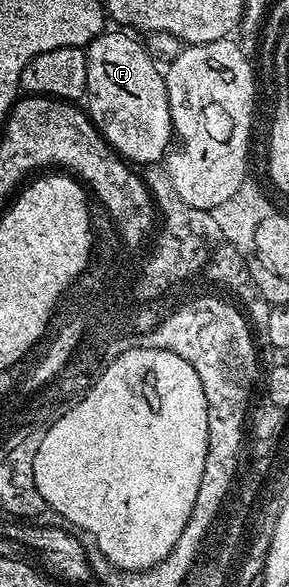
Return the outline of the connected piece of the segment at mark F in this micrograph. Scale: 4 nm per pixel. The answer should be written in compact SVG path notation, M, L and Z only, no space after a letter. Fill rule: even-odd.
M117 32L121 33L100 33L87 46L87 112L116 153L134 166L148 167L160 162L175 141L165 75L142 42L141 46L128 32Z

